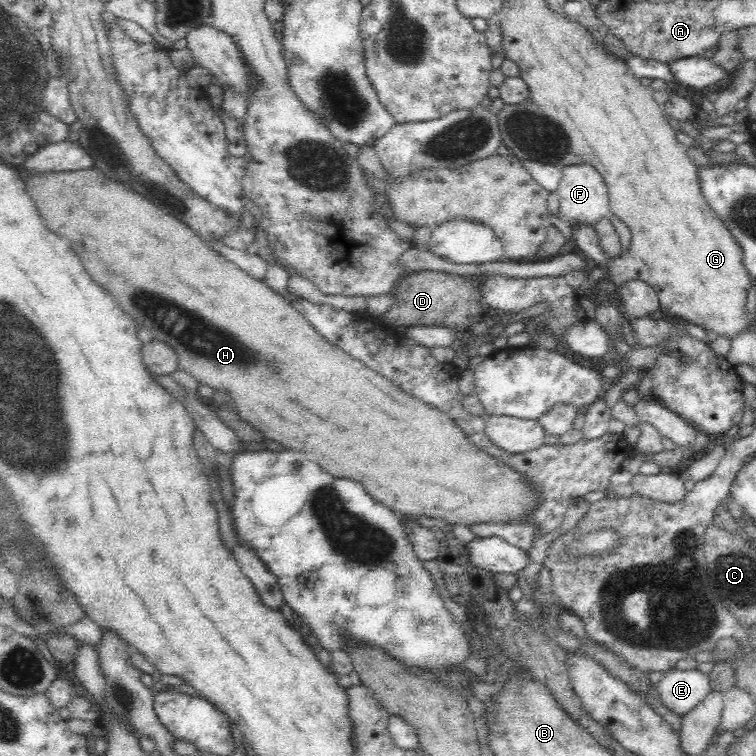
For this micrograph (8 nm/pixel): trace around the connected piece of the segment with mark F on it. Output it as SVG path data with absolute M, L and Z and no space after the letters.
M590 164L564 166L561 169L561 174L557 188L559 211L562 213L560 218L566 220L571 228L574 224L590 224L594 227L602 217L610 216L609 191L603 177L594 166Z

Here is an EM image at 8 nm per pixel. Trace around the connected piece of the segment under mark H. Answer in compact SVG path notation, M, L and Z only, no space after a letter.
M94 167L72 170L72 172L30 172L26 176L25 191L43 216L48 230L60 236L70 245L75 255L81 260L87 274L96 284L110 293L113 302L122 308L122 312L148 328L154 339L169 344L176 351L179 370L192 375L194 384L204 383L216 391L228 393L231 398L230 403L238 416L246 420L250 426L254 426L264 439L274 440L290 450L312 454L313 456L307 456L307 458L318 462L322 470L336 478L349 478L359 482L376 502L387 506L397 516L428 516L446 526L458 524L458 526L469 527L472 524L482 524L482 522L510 524L516 520L526 519L530 512L534 512L542 504L544 491L538 485L530 483L522 473L476 447L466 433L450 419L449 415L406 394L398 385L390 383L385 377L364 366L360 360L352 358L342 349L330 344L286 298L274 292L263 280L252 277L234 262L208 247L190 226L160 209L160 206L152 203L142 193L128 189L124 183L110 179Z

